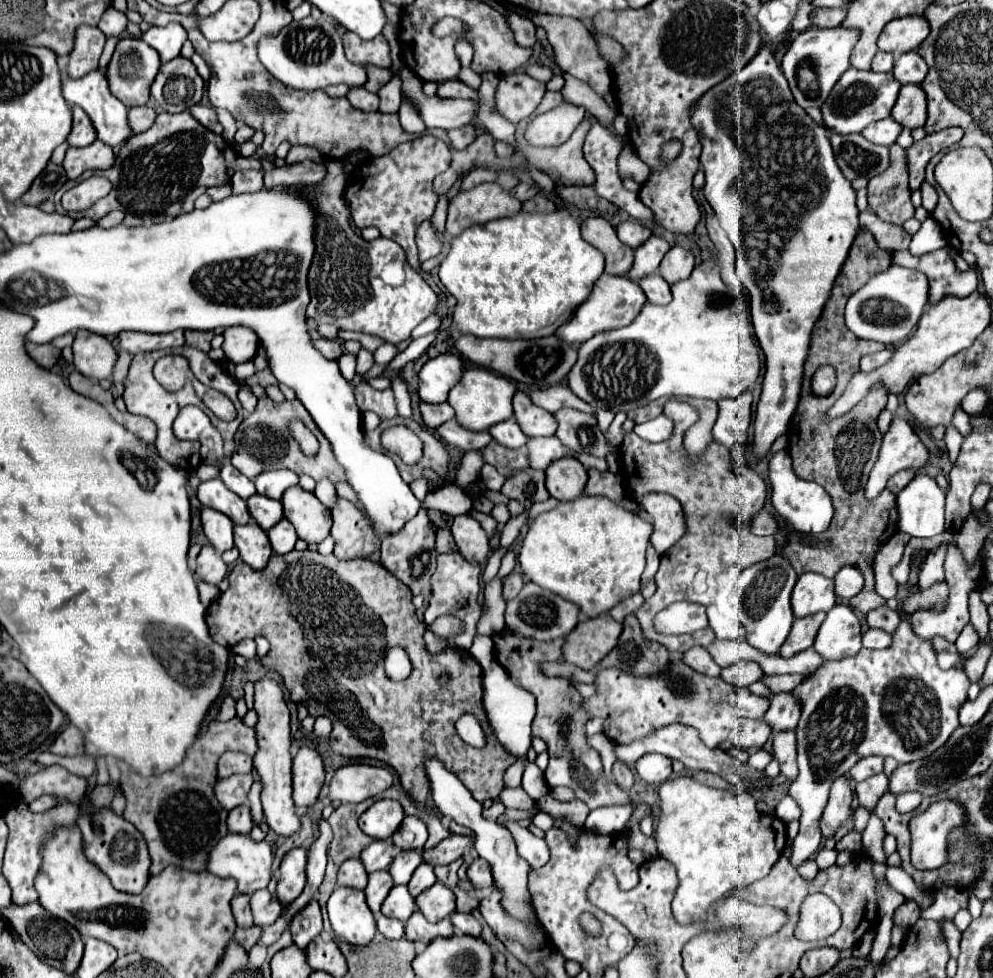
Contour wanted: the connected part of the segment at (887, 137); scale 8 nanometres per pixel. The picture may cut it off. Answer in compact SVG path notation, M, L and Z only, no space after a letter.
M888 118L888 120L880 120L876 124L870 124L862 136L866 140L870 140L872 144L880 144L880 146L892 146L896 142L896 138L900 136L902 126L896 124L896 120Z

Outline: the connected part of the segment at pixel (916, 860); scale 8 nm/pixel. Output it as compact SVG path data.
M946 800L946 802L936 802L932 804L926 812L914 816L910 820L910 832L912 832L912 864L920 870L934 870L940 868L942 864L946 864L946 838L948 832L954 826L960 826L966 820L964 816L964 808L960 808L960 804Z

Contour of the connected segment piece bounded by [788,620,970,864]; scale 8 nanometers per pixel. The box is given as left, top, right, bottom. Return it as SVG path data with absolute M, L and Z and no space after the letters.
M902 620L900 628L894 632L892 648L886 650L866 650L862 648L856 656L844 660L824 662L810 680L794 688L802 698L802 716L796 728L798 736L798 778L790 784L788 794L800 804L800 832L792 842L792 862L802 864L810 860L822 842L820 818L826 808L830 786L836 778L844 776L858 760L866 756L890 756L898 764L908 764L914 760L928 758L934 750L946 744L958 724L958 710L968 700L970 680L962 670L940 670L936 664L936 654L932 640L922 640L912 632L912 626Z

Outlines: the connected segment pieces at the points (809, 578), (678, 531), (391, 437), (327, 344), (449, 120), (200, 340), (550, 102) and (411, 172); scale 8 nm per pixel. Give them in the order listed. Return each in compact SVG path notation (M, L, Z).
M802 574L794 586L794 592L792 592L792 610L794 610L794 616L796 618L802 618L802 616L810 616L810 614L816 614L820 610L828 612L836 606L836 592L834 592L834 582L820 576L820 574Z
M650 492L644 494L642 506L652 516L654 534L650 542L654 550L658 554L668 552L686 534L686 520L680 502L670 494Z
M394 426L382 434L382 444L388 452L398 454L406 464L416 464L422 456L420 438L404 426Z
M318 338L318 340L312 340L314 348L318 352L322 352L328 360L338 360L342 356L342 342L340 340L328 340L328 338Z
M406 66L398 72L402 80L402 96L414 104L426 128L460 128L470 124L476 106L470 100L444 100L438 96L426 96L422 92L422 80L414 76Z
M186 330L184 336L186 336L186 346L198 348L202 352L210 352L210 340L214 338L214 332L192 332L192 330Z
M546 92L546 96L544 96L544 100L540 102L540 106L538 106L538 110L552 110L552 108L558 108L560 104L564 104L564 96L560 94L560 92Z
M418 136L412 142L404 142L394 148L390 154L380 158L368 158L360 166L356 166L346 180L346 204L352 212L352 220L358 228L376 226L382 236L396 240L414 270L418 270L424 280L438 292L438 286L432 284L430 274L418 268L418 250L414 242L414 234L418 224L432 218L438 202L438 194L432 188L432 180L436 174L444 172L450 166L450 150L448 146L434 136Z

